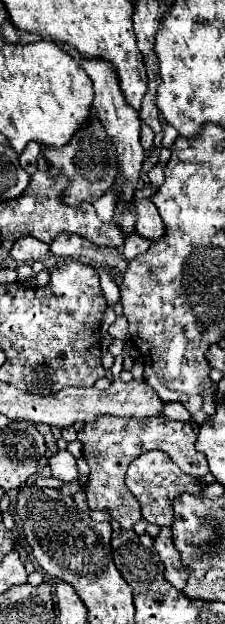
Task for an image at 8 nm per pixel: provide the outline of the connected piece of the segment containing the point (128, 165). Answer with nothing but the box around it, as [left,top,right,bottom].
[58,43,144,203]

